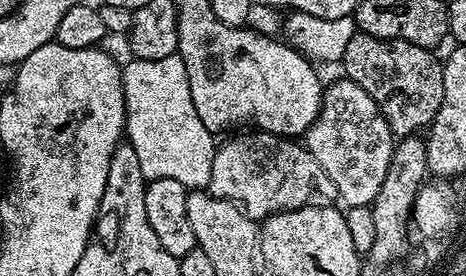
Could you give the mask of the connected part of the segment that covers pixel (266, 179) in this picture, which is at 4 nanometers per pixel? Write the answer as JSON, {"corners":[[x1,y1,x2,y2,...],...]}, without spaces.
{"corners":[[248,130,248,135,232,134,218,144,213,157,213,173,209,190,211,194,235,203,250,219,262,221,277,211,292,211,302,207,326,207,336,202,337,196,333,181,317,165,313,153,309,153,302,142,282,135,270,135,268,131]]}

